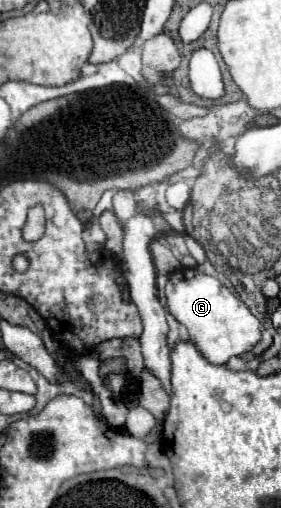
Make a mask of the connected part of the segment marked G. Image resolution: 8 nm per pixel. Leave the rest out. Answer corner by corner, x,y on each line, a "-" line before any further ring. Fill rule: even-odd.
180,268
168,278
166,308
186,326
190,342
210,364
226,364
230,358
250,352
260,342
260,320
248,310
250,301
234,294
218,278
206,276
198,268

